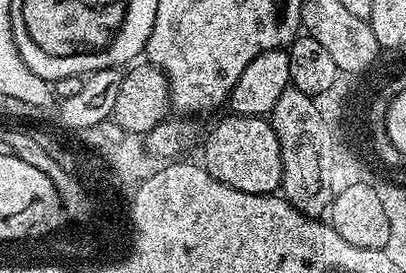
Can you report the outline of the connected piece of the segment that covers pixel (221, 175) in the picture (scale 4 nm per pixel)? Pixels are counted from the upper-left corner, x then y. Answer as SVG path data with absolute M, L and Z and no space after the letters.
M228 114L208 132L204 140L202 167L218 182L234 186L246 194L272 194L280 187L282 156L278 140L269 121L263 116L238 116Z

